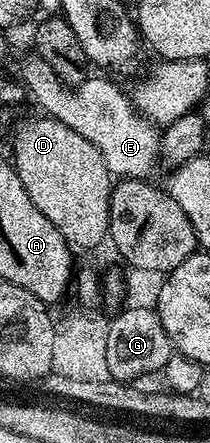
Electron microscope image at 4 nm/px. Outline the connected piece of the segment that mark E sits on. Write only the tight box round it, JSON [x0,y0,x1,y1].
[20,52,161,179]

